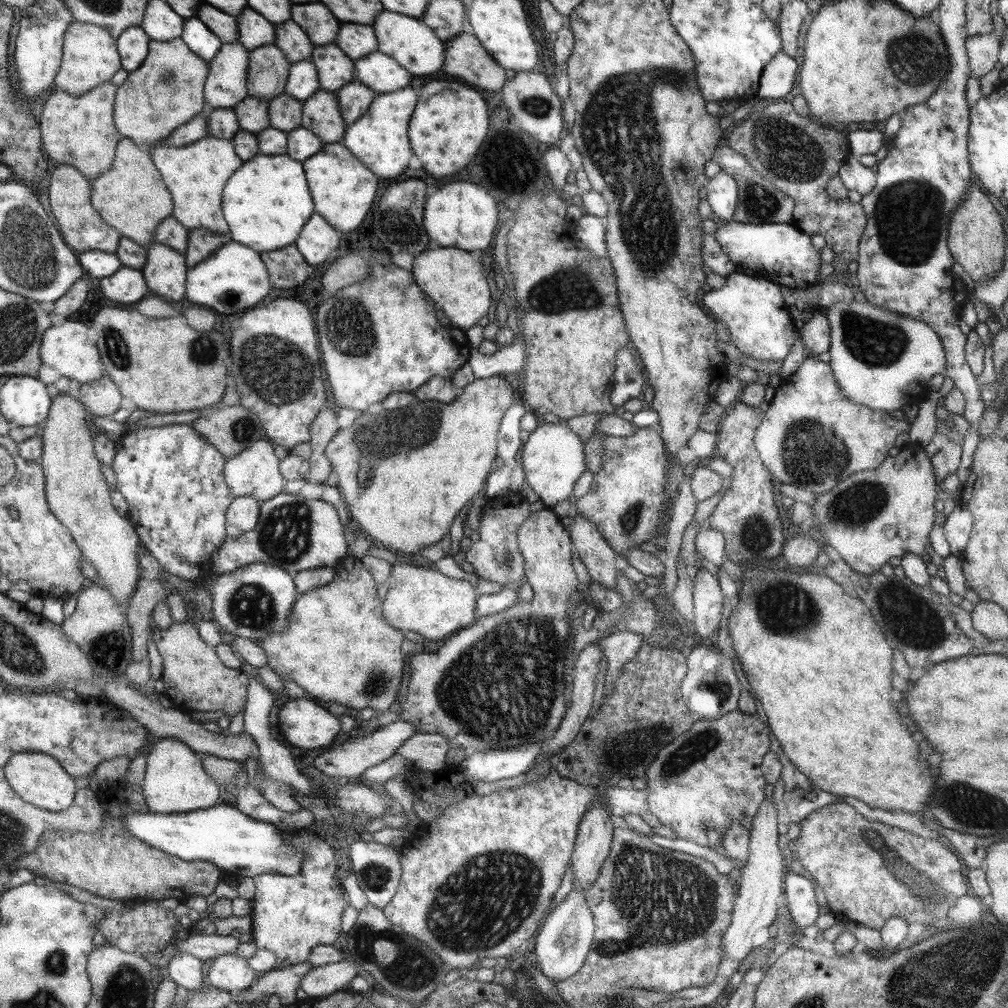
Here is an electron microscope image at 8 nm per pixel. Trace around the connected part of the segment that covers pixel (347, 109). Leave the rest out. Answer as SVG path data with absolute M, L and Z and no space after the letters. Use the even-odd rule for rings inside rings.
M356 78L337 90L340 113L345 124L351 125L360 119L372 104L375 93Z

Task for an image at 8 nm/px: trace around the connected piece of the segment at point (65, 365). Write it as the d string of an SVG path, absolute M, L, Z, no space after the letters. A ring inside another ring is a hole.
M62 320L54 323L43 335L40 355L45 365L55 369L67 379L77 380L82 385L99 380L106 372L100 348L96 342L89 341L89 328L83 322Z

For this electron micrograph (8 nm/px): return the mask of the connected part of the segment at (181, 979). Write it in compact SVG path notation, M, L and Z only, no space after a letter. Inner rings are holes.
M177 951L167 962L166 969L169 979L185 988L190 994L198 991L205 984L201 975L201 967L202 962L197 958L183 951Z

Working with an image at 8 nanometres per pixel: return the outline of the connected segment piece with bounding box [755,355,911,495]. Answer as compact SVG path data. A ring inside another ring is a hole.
M806 355L796 371L781 378L780 385L774 390L764 418L756 428L755 448L764 468L773 474L779 486L793 484L814 495L821 495L845 480L845 477L880 467L886 458L885 452L894 446L897 434L908 432L910 425L887 414L881 418L881 411L849 400L837 386L831 366Z

